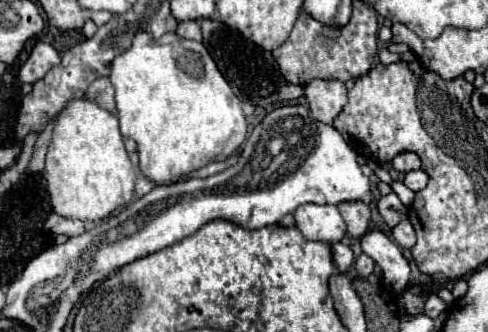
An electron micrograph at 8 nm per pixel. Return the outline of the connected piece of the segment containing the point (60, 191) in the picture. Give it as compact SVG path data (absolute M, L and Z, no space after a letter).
M84 98L68 102L54 126L42 174L52 210L62 218L98 222L134 198L136 176L118 130L118 118Z

